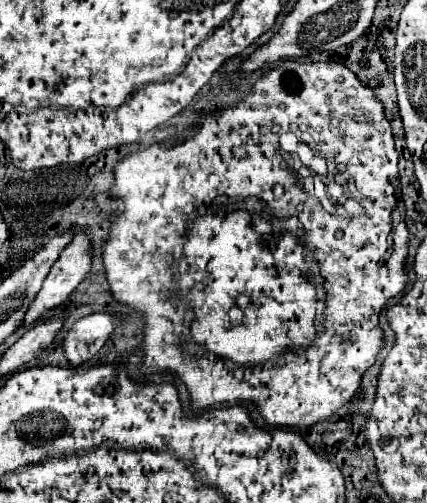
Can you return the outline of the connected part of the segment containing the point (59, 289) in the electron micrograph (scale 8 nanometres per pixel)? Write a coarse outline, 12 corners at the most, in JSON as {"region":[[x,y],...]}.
{"region":[[90,239],[60,253],[20,327],[62,307],[90,271]]}

